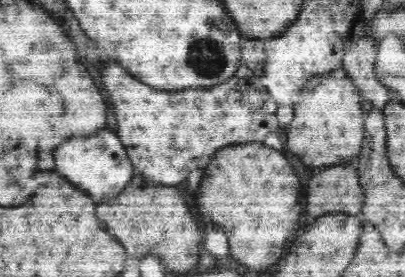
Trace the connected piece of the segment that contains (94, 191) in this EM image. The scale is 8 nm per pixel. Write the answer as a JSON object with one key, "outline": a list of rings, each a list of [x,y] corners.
{"outline":[[[108,128],[92,136],[74,138],[66,144],[60,144],[54,152],[54,160],[56,160],[56,170],[64,178],[68,178],[68,182],[72,182],[74,186],[86,190],[92,196],[92,200],[116,198],[134,176],[134,166],[126,156],[122,141],[114,130]]]}

